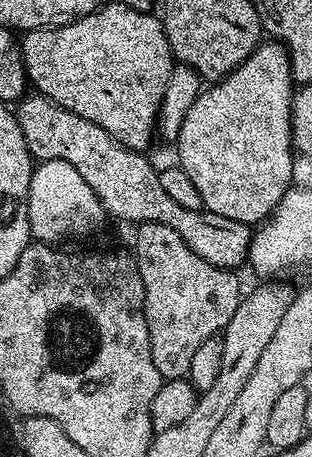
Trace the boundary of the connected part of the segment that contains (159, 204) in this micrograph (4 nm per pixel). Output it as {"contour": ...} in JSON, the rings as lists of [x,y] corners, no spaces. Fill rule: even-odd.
{"contour":[[[33,92],[16,103],[17,123],[23,132],[23,140],[27,140],[27,148],[34,159],[67,160],[71,168],[76,168],[79,176],[91,184],[91,192],[99,196],[106,215],[118,218],[121,222],[140,224],[167,224],[174,232],[179,232],[191,248],[203,260],[225,270],[233,270],[237,266],[245,266],[249,256],[249,245],[253,239],[250,223],[239,220],[227,220],[227,216],[213,214],[207,209],[192,210],[183,208],[183,204],[175,204],[171,196],[167,196],[163,184],[159,184],[158,167],[153,167],[145,159],[144,153],[128,150],[119,140],[115,140],[99,124],[91,124],[91,120],[83,120],[83,116],[75,116],[75,112],[67,112],[67,108],[56,106],[42,94]]]}

